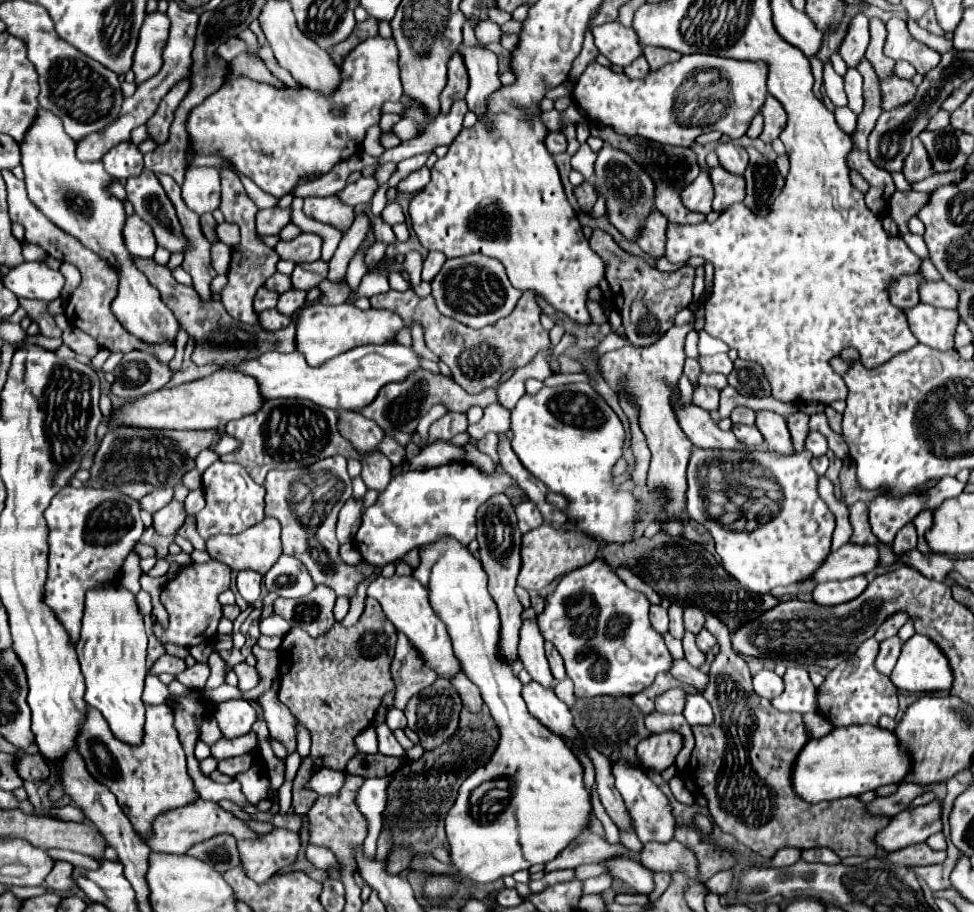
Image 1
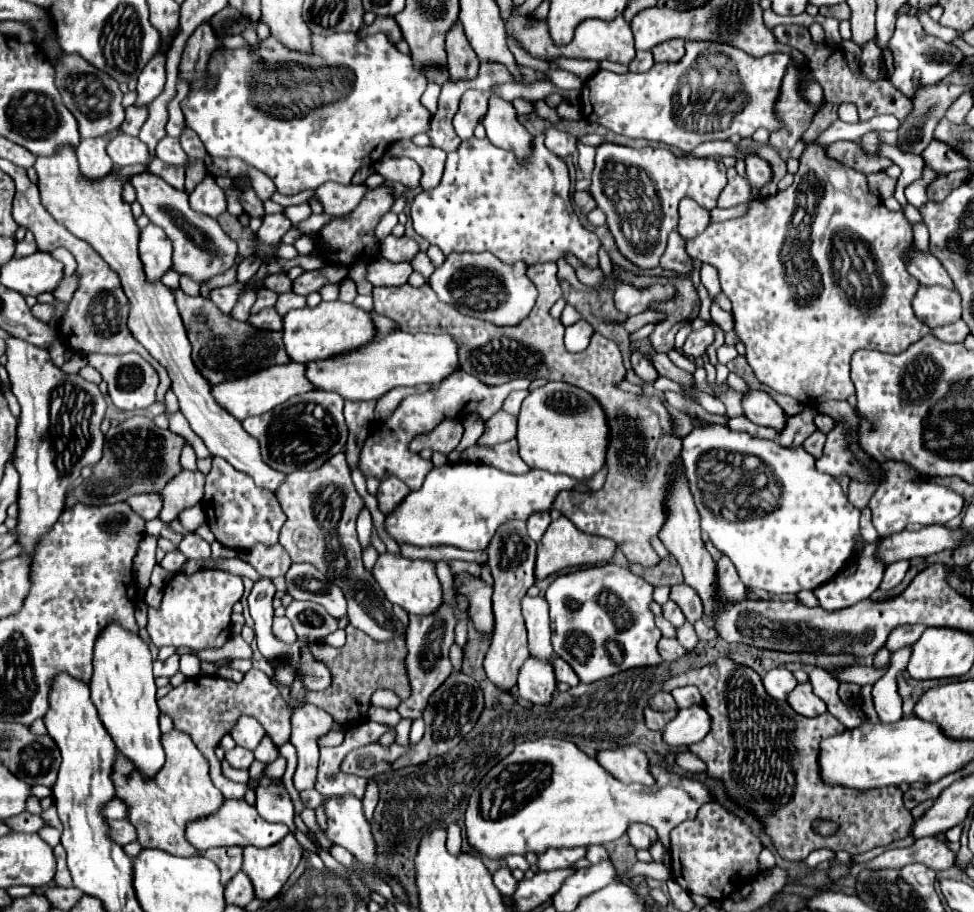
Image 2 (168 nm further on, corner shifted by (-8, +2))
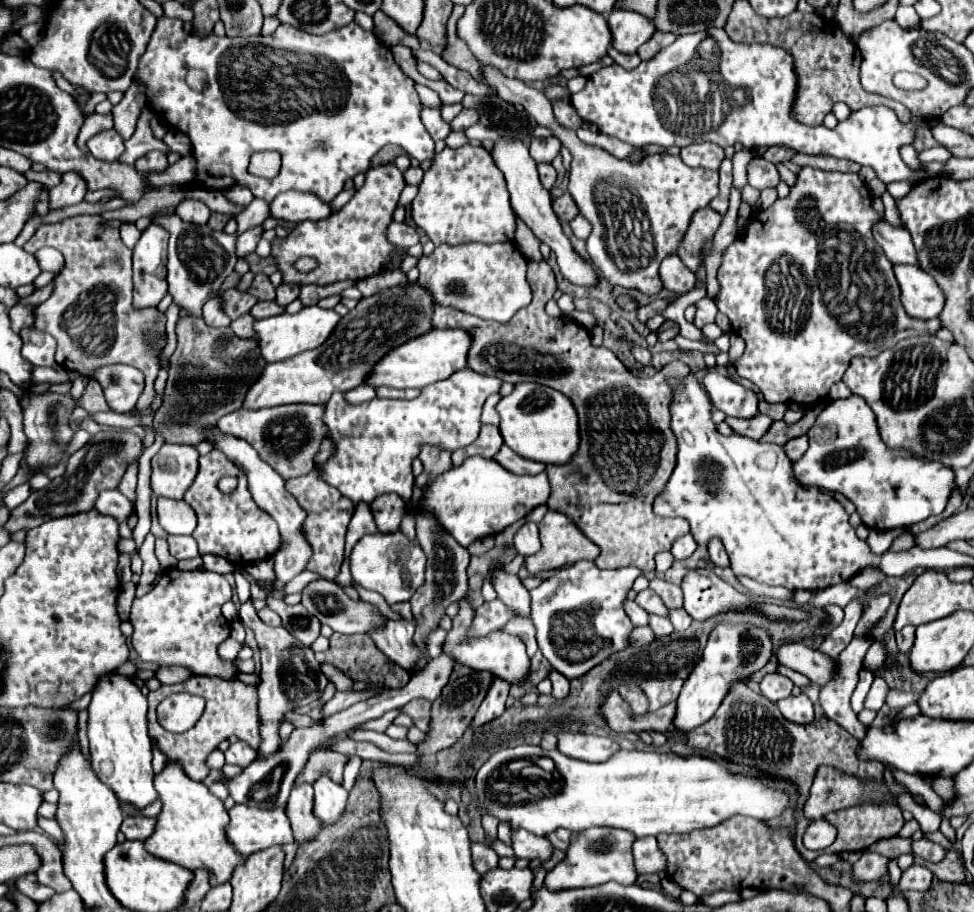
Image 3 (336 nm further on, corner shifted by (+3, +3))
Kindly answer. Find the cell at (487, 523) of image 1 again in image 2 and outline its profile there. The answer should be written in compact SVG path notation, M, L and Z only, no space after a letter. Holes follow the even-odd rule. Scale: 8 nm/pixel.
M511 519L503 523L489 541L487 547L489 561L493 575L493 611L495 611L495 633L491 647L485 655L485 673L499 689L513 689L517 683L517 675L525 659L529 657L527 651L527 629L521 617L521 599L527 589L535 583L533 569L535 569L535 541L527 535L525 521Z

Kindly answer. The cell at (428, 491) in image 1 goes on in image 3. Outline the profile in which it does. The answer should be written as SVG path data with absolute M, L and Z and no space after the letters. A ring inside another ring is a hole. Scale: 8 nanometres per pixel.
M470 456L462 466L454 466L450 472L438 476L436 482L432 482L432 492L430 496L420 498L416 508L422 508L426 512L434 512L436 520L442 520L442 526L458 540L460 546L470 546L474 540L478 538L488 538L488 536L496 536L500 534L506 526L514 524L520 518L526 518L528 512L534 506L540 506L548 500L550 496L550 484L546 480L546 474L538 474L538 476L518 476L508 472L506 468L502 468L496 460L492 458L484 458L484 456Z

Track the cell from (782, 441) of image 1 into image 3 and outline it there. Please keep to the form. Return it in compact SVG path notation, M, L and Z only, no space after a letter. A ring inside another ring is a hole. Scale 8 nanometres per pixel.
M708 370L704 374L704 388L712 404L726 416L750 418L758 414L758 398L752 390L746 390L738 382L722 376L718 370Z

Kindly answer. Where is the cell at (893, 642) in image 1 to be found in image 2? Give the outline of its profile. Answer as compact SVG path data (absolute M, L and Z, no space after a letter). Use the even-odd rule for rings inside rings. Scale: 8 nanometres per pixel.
M885 665L883 669L875 669L875 667L849 667L849 669L843 669L839 673L835 673L835 677L839 681L847 681L847 683L857 683L857 685L873 685L877 683L885 673L887 673L889 665Z

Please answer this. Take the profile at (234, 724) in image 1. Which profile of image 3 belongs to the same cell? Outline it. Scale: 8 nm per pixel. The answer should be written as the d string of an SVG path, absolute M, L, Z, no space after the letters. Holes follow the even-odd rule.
M242 740L230 744L230 748L224 754L226 754L226 764L236 764L240 768L246 768L258 758L258 752L248 748L248 744L242 744Z

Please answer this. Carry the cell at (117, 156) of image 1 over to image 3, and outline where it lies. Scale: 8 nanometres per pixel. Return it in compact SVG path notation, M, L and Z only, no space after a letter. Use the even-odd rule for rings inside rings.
M104 130L98 132L96 136L92 136L86 142L86 148L90 150L90 154L98 160L108 160L114 162L120 158L120 154L124 152L124 140L118 136L118 132L114 130Z

